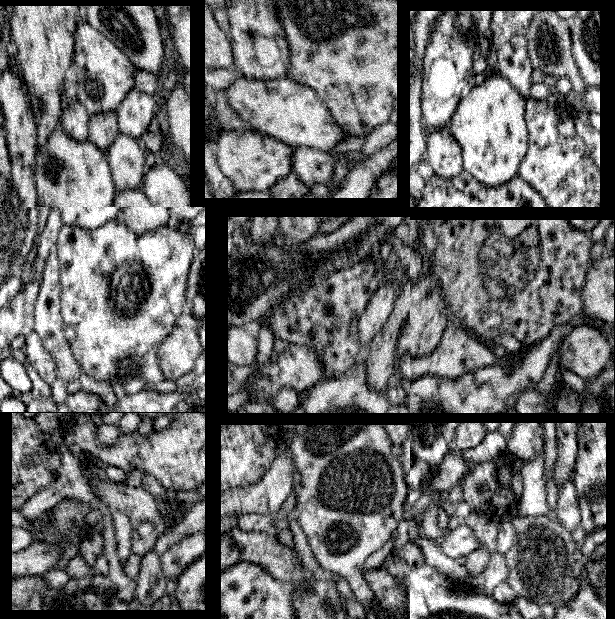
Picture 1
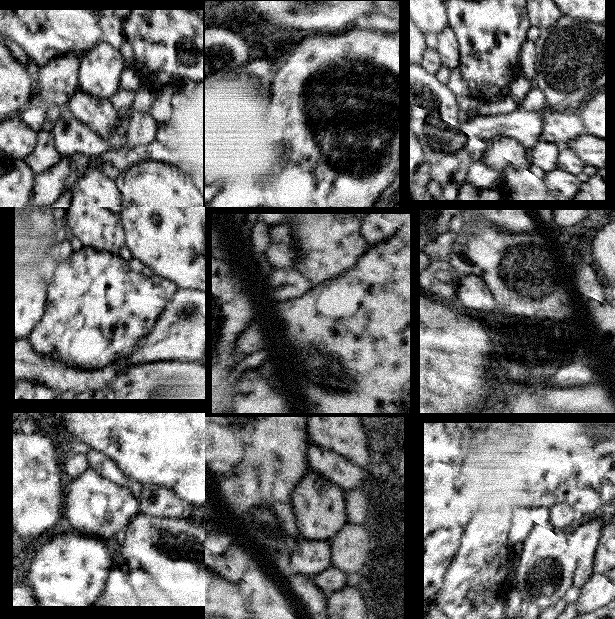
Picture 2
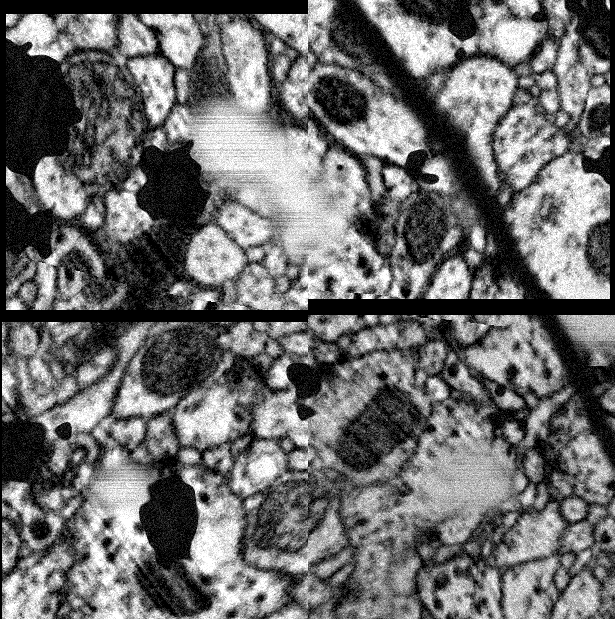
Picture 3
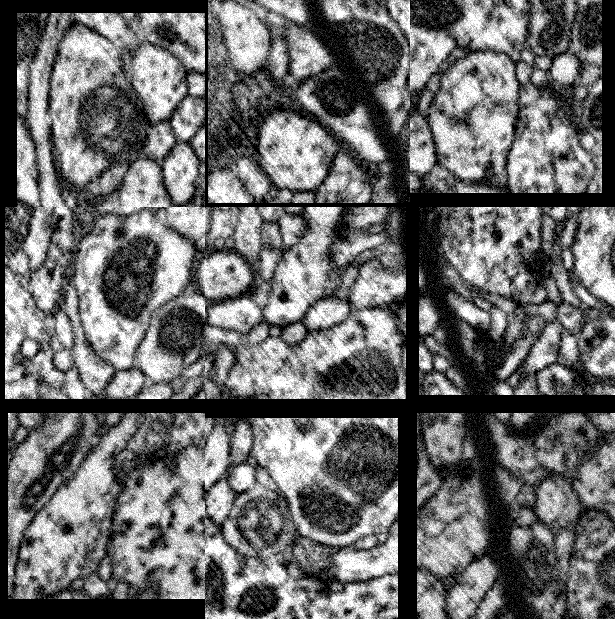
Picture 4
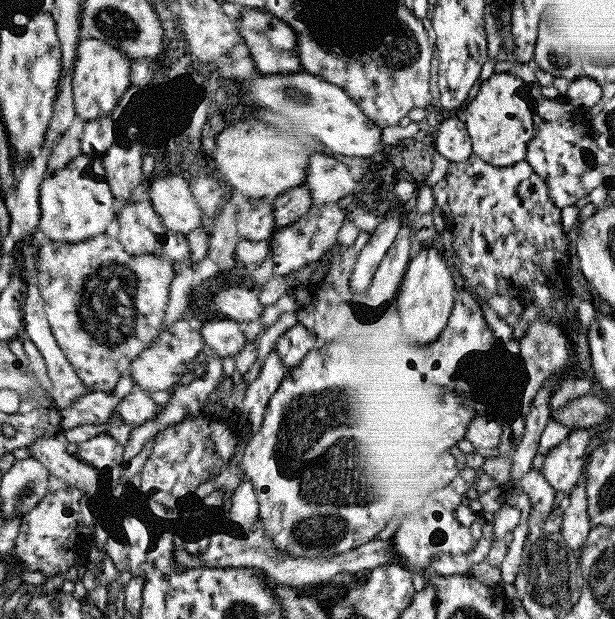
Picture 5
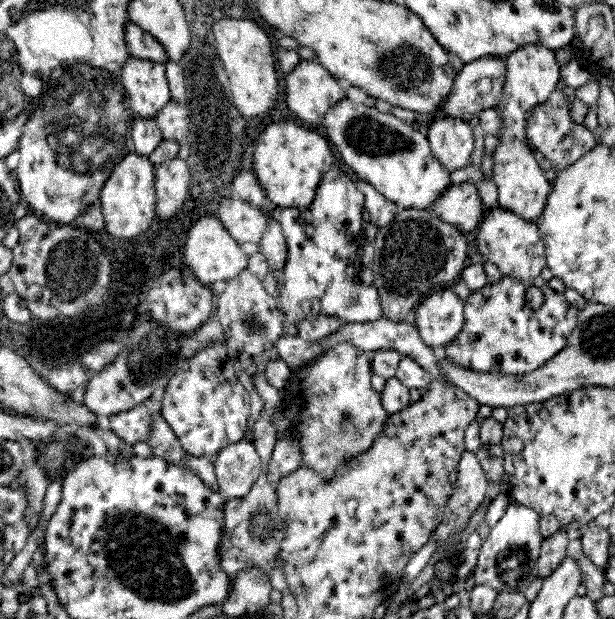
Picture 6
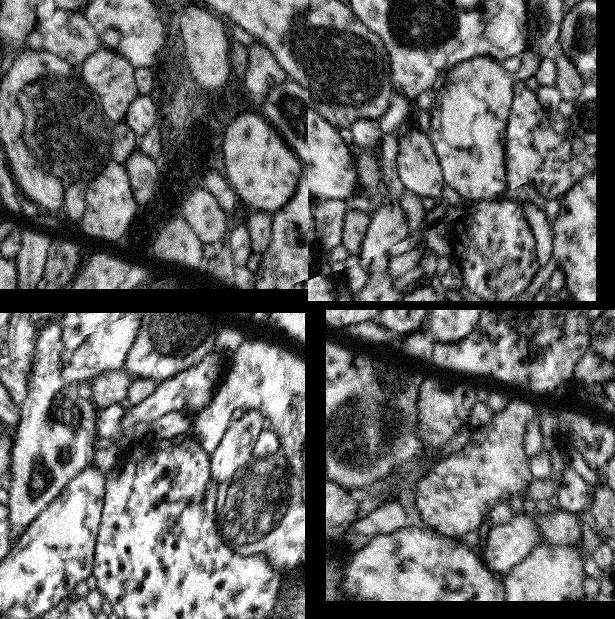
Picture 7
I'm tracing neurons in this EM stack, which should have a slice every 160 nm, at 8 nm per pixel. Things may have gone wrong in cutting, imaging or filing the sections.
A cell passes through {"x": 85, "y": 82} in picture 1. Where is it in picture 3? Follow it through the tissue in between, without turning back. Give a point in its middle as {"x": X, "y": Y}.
{"x": 154, "y": 76}

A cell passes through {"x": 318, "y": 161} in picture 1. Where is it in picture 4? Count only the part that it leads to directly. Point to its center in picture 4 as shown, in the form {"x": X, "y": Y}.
{"x": 301, "y": 278}

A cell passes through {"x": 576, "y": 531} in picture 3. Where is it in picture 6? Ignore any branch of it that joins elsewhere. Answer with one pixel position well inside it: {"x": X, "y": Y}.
{"x": 552, "y": 552}

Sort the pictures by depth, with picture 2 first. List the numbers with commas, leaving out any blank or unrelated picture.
2, 6, 3, 7, 4, 5, 1

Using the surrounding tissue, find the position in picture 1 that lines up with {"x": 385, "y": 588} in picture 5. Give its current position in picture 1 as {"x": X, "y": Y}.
{"x": 388, "y": 599}

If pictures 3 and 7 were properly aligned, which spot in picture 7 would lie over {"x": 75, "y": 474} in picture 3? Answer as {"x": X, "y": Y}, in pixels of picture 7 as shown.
{"x": 74, "y": 442}

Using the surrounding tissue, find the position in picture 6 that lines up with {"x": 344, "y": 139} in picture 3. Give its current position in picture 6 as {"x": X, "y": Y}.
{"x": 342, "y": 164}

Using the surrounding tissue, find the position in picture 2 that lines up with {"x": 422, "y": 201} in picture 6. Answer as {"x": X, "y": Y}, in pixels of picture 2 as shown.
{"x": 199, "y": 599}

